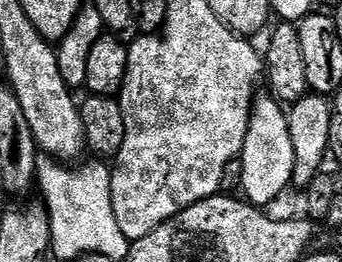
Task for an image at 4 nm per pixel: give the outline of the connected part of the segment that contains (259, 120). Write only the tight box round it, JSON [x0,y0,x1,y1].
[239,95,294,207]

